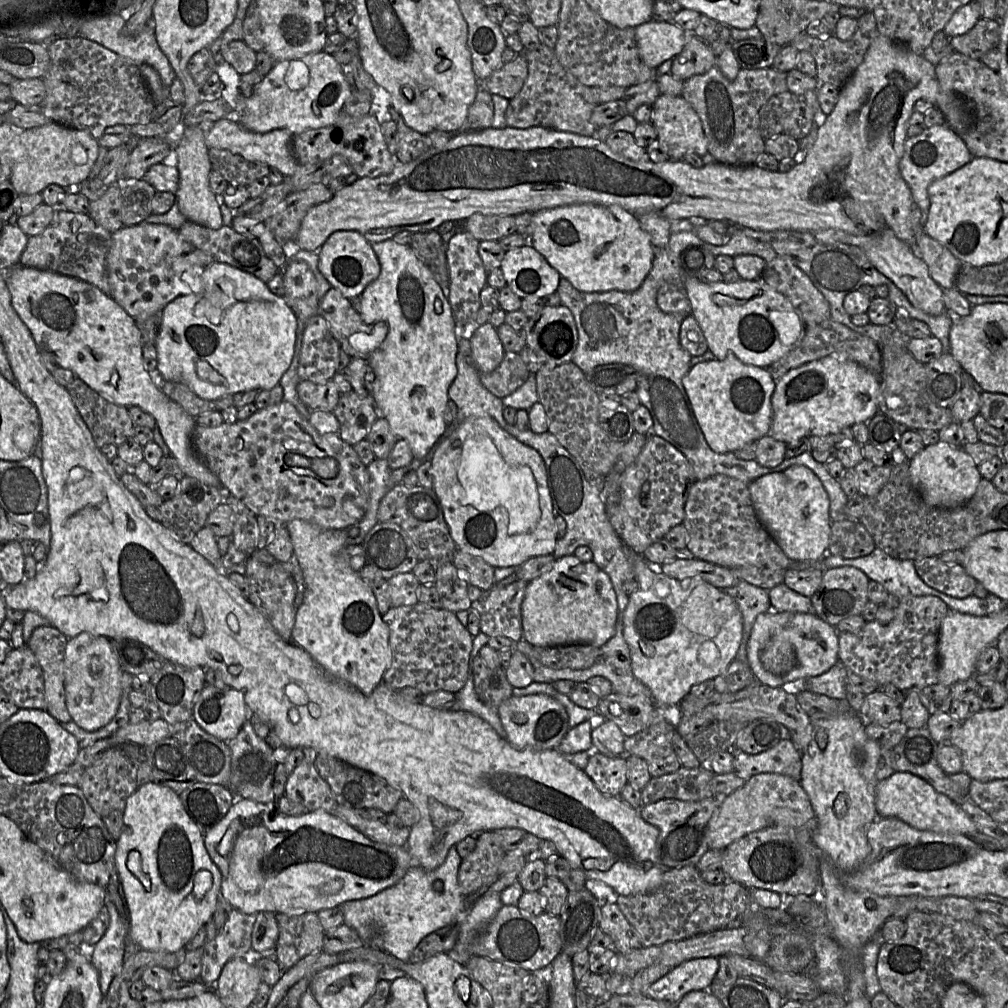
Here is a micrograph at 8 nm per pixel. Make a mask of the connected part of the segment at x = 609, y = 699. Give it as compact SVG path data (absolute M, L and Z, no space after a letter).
M612 692L600 699L597 711L608 721L613 722L620 728L626 737L634 736L637 733L648 728L657 716L657 706L655 709L650 701L642 696L627 696Z

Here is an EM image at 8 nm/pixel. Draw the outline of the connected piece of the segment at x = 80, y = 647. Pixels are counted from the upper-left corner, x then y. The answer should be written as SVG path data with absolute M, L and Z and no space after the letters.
M89 633L68 639L64 659L65 703L71 719L87 732L94 732L116 716L122 697L122 667L113 643L107 637Z

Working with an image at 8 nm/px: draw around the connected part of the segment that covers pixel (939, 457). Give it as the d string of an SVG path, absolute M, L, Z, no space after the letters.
M940 440L925 446L909 460L910 477L922 500L931 507L954 509L975 494L982 476L973 458L962 448Z

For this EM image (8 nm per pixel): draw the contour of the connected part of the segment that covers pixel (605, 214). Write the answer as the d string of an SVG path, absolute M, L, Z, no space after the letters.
M579 204L537 211L532 214L530 238L531 246L582 292L633 292L650 272L654 257L651 237L641 228L638 217L617 205Z

